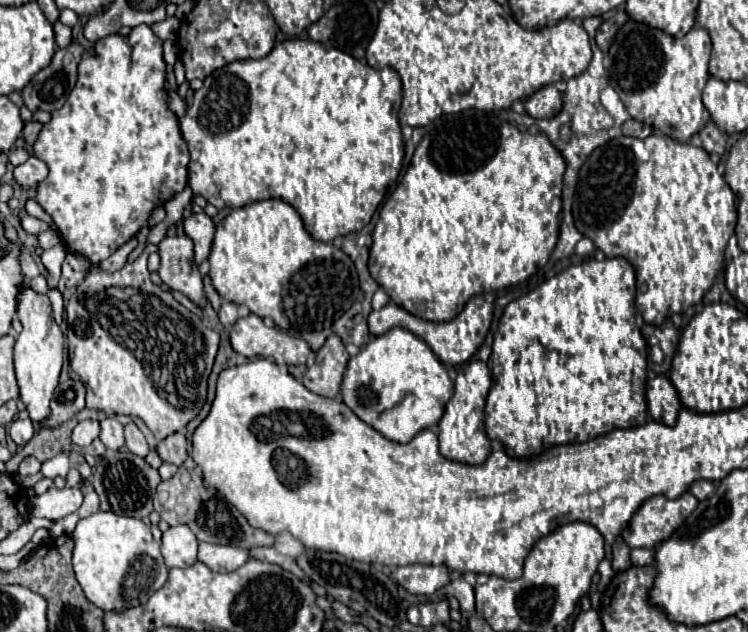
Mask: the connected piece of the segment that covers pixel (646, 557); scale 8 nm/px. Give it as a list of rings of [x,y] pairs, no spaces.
[[[634,548],[630,552],[632,556],[632,564],[634,566],[648,566],[648,564],[654,564],[654,550],[646,550],[646,548]]]

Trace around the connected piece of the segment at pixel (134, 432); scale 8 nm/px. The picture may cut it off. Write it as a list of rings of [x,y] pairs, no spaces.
[[[128,422],[126,426],[124,426],[124,436],[126,436],[126,446],[128,446],[128,450],[132,452],[132,454],[136,454],[136,456],[146,456],[148,454],[148,442],[146,442],[146,438],[144,438],[144,434],[142,434],[142,430],[134,424],[134,422]]]

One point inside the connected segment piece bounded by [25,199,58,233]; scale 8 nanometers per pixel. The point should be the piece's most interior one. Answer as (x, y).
(32, 207)

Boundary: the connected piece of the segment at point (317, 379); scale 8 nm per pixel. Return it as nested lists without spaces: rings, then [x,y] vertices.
[[[332,334],[326,338],[324,346],[318,350],[315,363],[307,369],[303,384],[311,392],[326,398],[336,398],[340,394],[342,374],[348,364],[348,352],[342,340]]]

